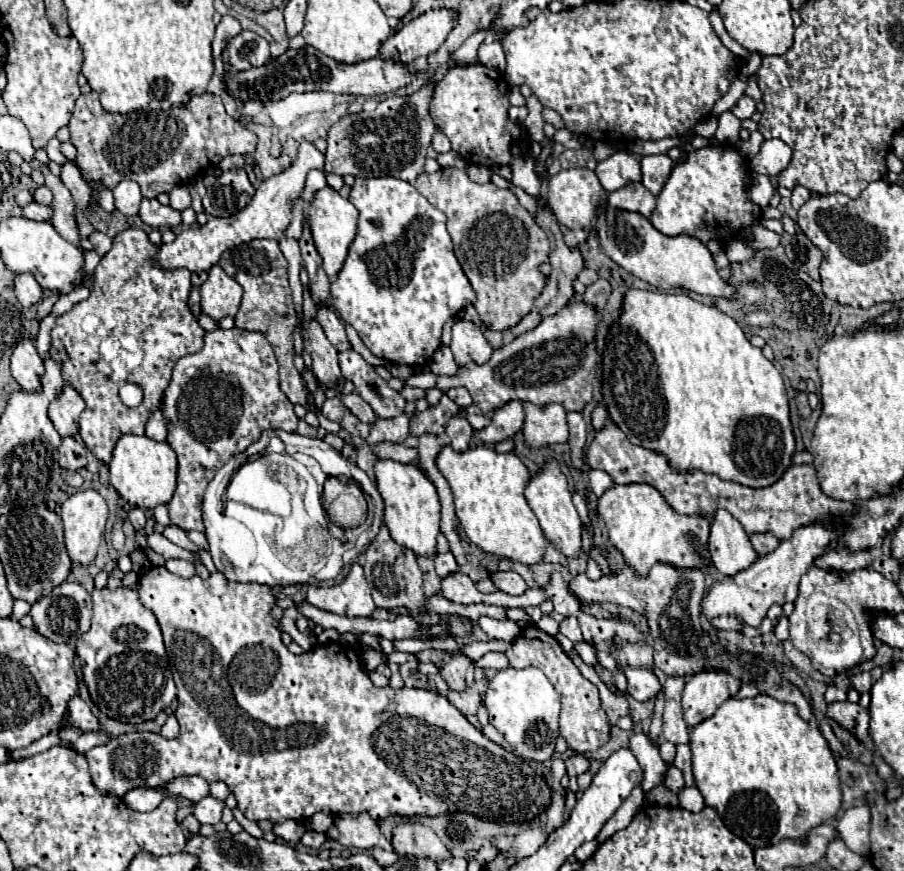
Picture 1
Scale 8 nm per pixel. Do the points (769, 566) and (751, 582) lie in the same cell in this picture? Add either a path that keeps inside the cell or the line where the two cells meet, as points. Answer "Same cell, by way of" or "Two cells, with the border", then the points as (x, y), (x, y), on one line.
Same cell, by way of (770, 578)

